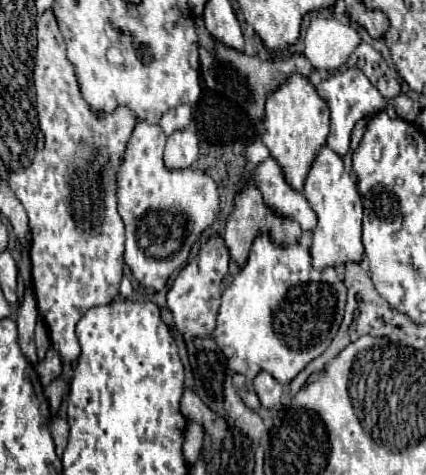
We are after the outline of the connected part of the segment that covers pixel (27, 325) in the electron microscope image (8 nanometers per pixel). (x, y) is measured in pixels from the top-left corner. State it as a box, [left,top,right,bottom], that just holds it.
[16,289,39,365]

